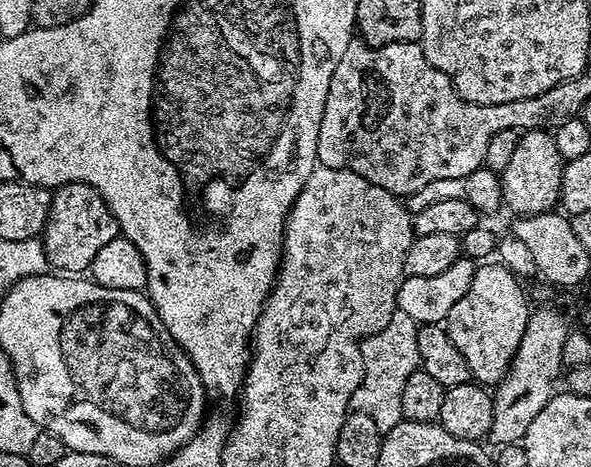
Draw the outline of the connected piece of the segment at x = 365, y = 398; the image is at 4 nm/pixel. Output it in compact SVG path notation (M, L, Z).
M396 309L391 315L389 324L384 330L378 330L368 338L362 339L363 351L363 383L357 388L354 401L360 402L362 409L377 424L381 431L389 431L404 421L401 412L401 392L405 392L405 380L420 369L419 353L417 352L417 336L419 326L405 312Z

